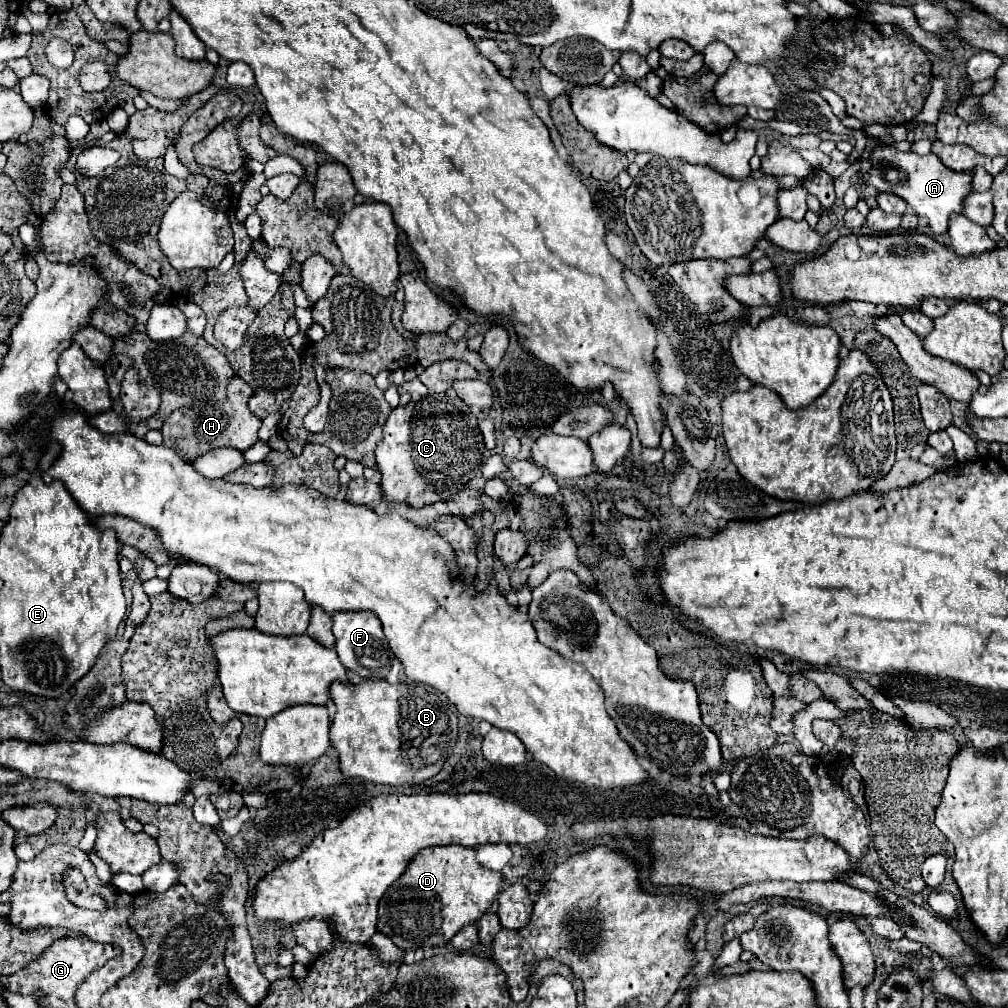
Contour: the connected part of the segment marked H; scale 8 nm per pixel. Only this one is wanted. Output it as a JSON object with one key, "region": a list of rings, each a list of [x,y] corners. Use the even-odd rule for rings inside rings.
{"region":[[[234,376],[228,386],[228,400],[216,406],[196,406],[196,408],[180,408],[176,410],[162,426],[164,446],[170,446],[184,460],[194,460],[198,454],[210,448],[230,446],[240,452],[248,450],[258,442],[258,430],[262,420],[248,410],[248,398],[252,396],[252,388],[240,378]]]}

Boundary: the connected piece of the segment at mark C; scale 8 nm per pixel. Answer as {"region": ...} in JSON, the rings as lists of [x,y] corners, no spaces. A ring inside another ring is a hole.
{"region":[[[452,392],[428,394],[418,402],[398,406],[390,412],[382,440],[376,444],[376,462],[382,472],[382,492],[390,502],[406,502],[414,508],[424,508],[434,502],[446,502],[458,494],[484,464],[484,438],[470,408]]]}

